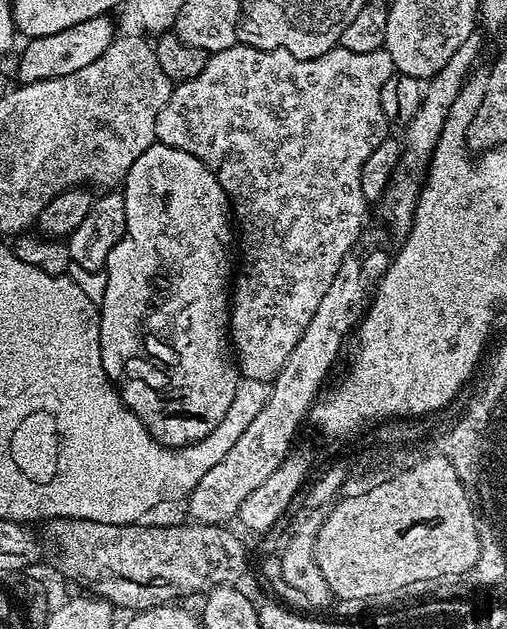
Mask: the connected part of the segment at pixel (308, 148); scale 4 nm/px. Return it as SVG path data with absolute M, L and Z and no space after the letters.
M236 44L210 55L205 68L193 76L193 80L178 83L172 89L165 108L161 108L157 116L156 139L167 146L181 148L181 152L189 152L189 156L197 156L197 160L201 160L201 164L213 172L217 184L221 184L231 204L233 222L237 227L237 273L231 290L229 342L243 378L268 384L275 381L285 368L285 360L289 360L289 352L297 348L297 340L301 340L305 328L309 328L313 312L317 312L329 284L333 284L333 276L337 276L337 268L341 268L341 262L364 233L363 221L367 218L369 204L361 192L361 164L365 164L373 148L377 148L377 144L388 137L389 123L385 112L381 112L381 88L385 88L385 80L389 80L389 76L394 73L396 69L393 60L383 48L373 52L351 52L336 48L316 58L301 60L284 50L258 50Z

